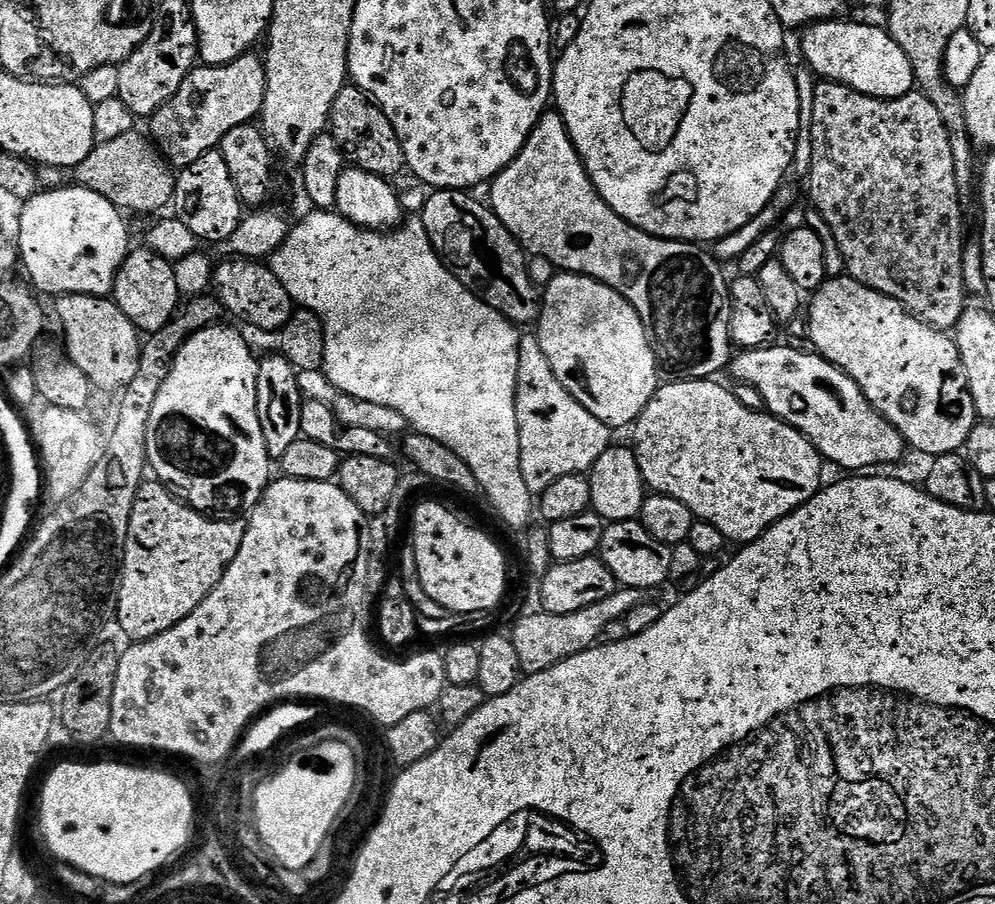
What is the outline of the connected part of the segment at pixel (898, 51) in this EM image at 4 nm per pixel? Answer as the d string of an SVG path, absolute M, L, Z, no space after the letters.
M848 18L822 20L803 29L803 62L817 77L834 84L844 84L867 96L879 100L902 98L913 91L916 79L906 58L906 50L894 42L894 38L883 27L871 28L868 24L851 24Z

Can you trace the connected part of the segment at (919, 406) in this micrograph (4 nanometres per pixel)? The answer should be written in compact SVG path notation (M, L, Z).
M851 278L825 280L811 300L806 319L813 349L858 382L874 410L881 412L904 435L909 449L917 448L928 458L935 458L960 452L967 445L978 417L956 341L947 331L924 324L912 312L907 312L902 302Z

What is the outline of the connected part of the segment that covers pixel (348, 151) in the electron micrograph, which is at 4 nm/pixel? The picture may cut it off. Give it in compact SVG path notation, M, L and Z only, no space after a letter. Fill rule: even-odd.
M345 86L332 103L330 135L344 152L345 161L353 168L361 168L375 176L393 178L405 171L402 142L390 126L390 118L376 105L368 93L355 86Z

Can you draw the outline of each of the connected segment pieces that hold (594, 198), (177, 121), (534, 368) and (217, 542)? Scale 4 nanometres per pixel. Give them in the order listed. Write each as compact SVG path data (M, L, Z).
M549 110L536 123L526 146L491 181L490 207L510 234L520 241L525 253L542 255L550 260L552 268L589 276L622 294L630 306L642 318L642 326L648 331L648 341L656 363L678 380L710 380L729 367L734 355L730 334L730 280L724 277L721 261L711 251L703 252L701 245L687 240L663 240L651 236L626 222L598 194L594 182L588 176L586 166L566 130L566 122L559 112Z
M256 54L239 56L237 60L231 60L229 64L197 66L190 74L186 74L186 82L182 82L182 86L178 86L178 94L174 94L174 98L170 98L170 102L163 104L147 121L149 128L147 131L150 133L153 144L160 149L161 155L168 160L172 168L183 170L194 162L198 162L198 158L202 158L208 152L217 151L230 130L243 124L253 123L263 113L265 98L264 60L256 57Z
M524 334L520 338L516 413L522 478L526 478L526 486L533 494L544 492L546 486L558 482L558 478L566 478L566 474L591 473L594 462L598 462L607 448L613 447L613 429L598 422L598 418L558 382L536 334Z
M145 482L140 485L134 510L130 514L130 526L124 551L124 571L120 574L120 593L116 603L115 623L132 642L149 640L182 622L222 582L230 562L242 546L244 528L235 528L228 518L208 518L181 502L165 485Z

